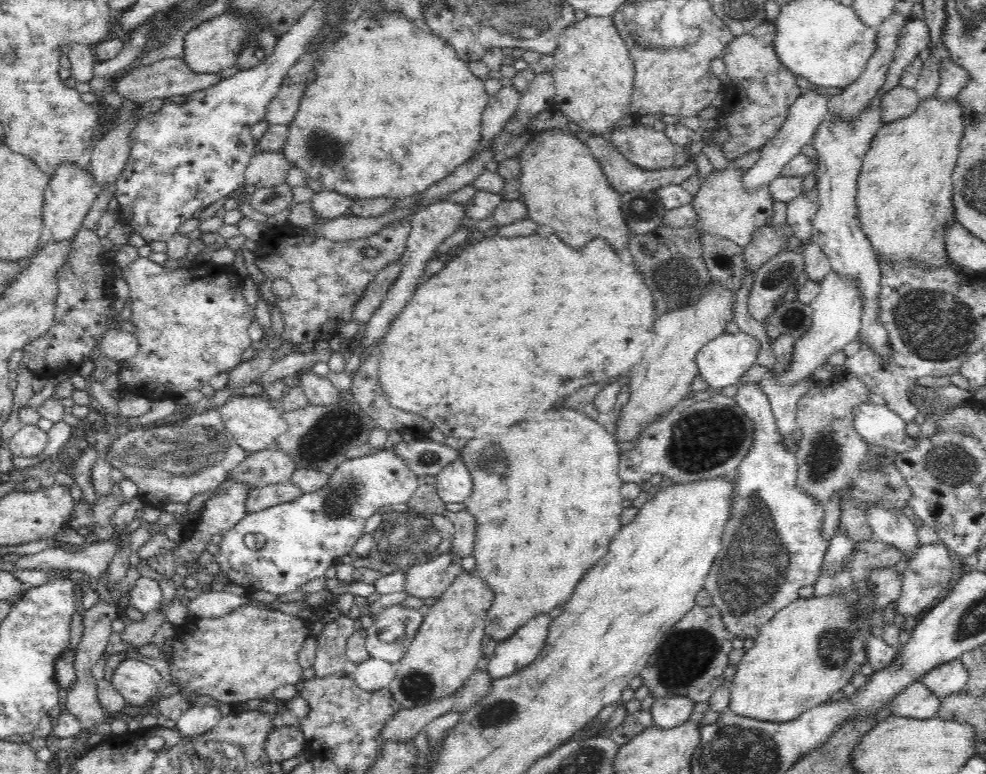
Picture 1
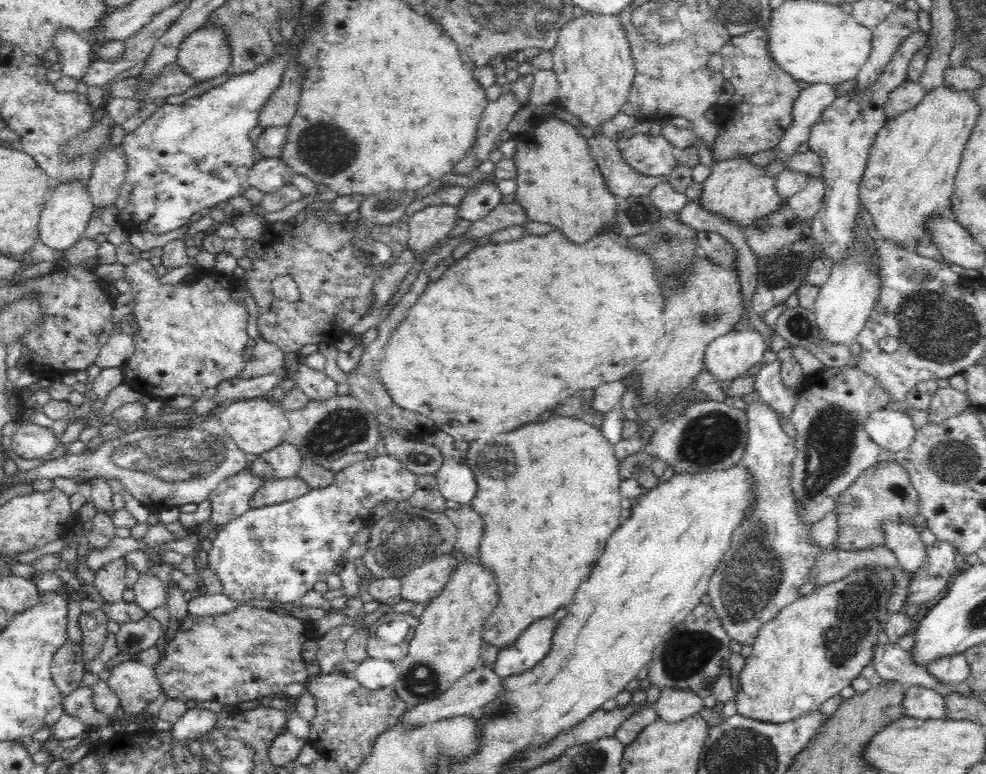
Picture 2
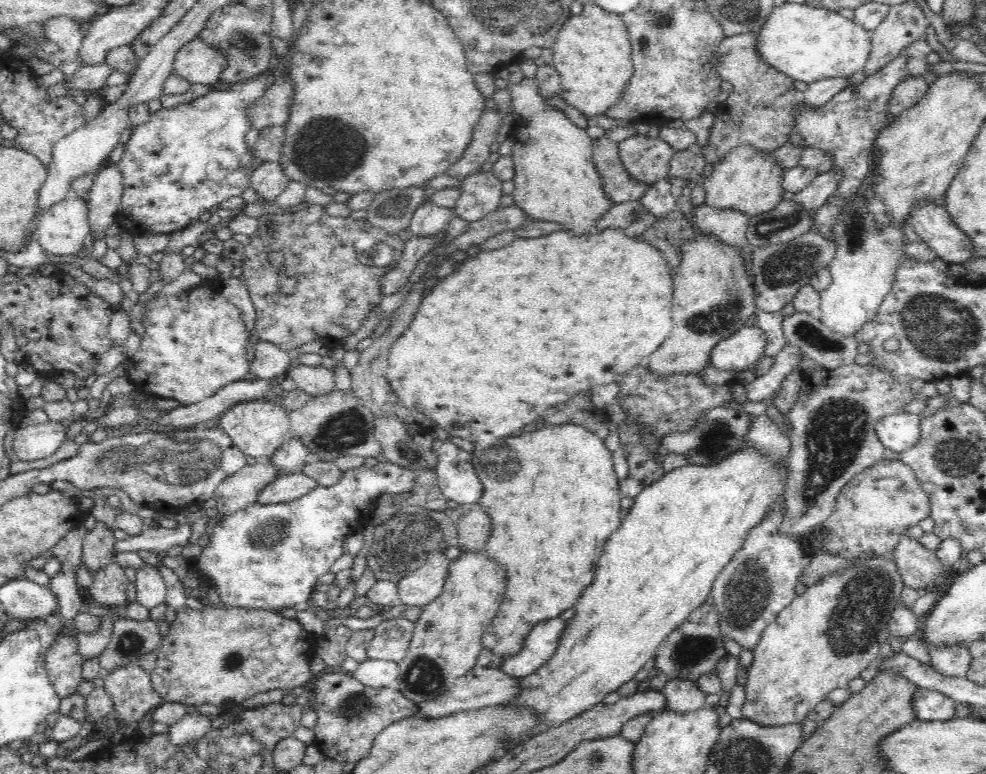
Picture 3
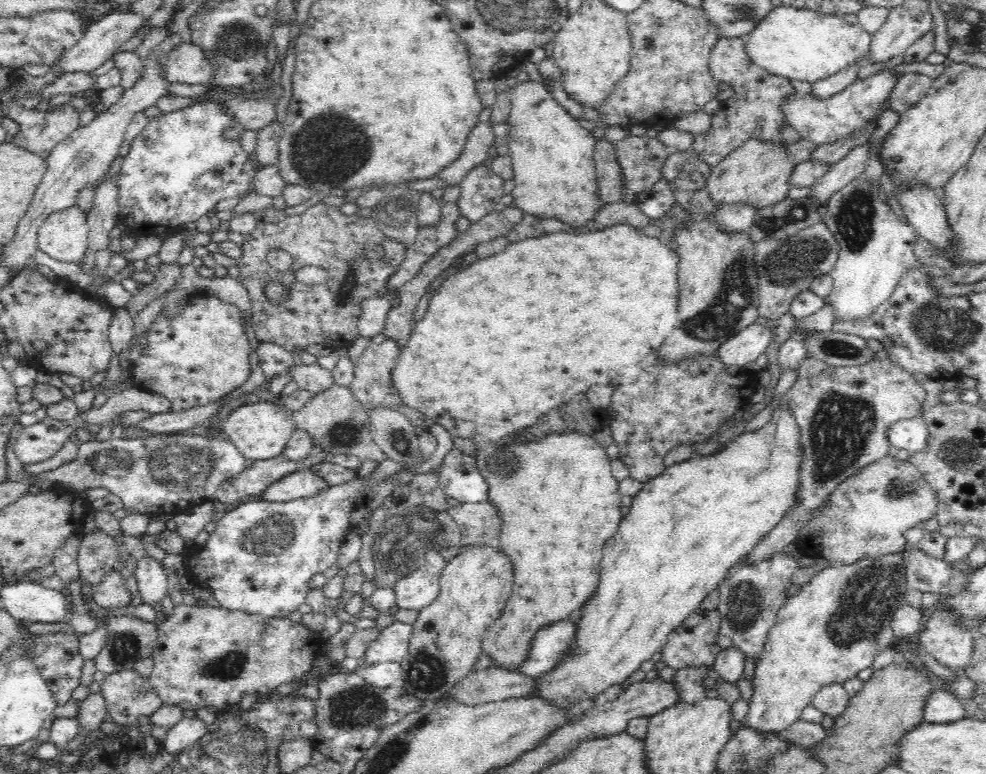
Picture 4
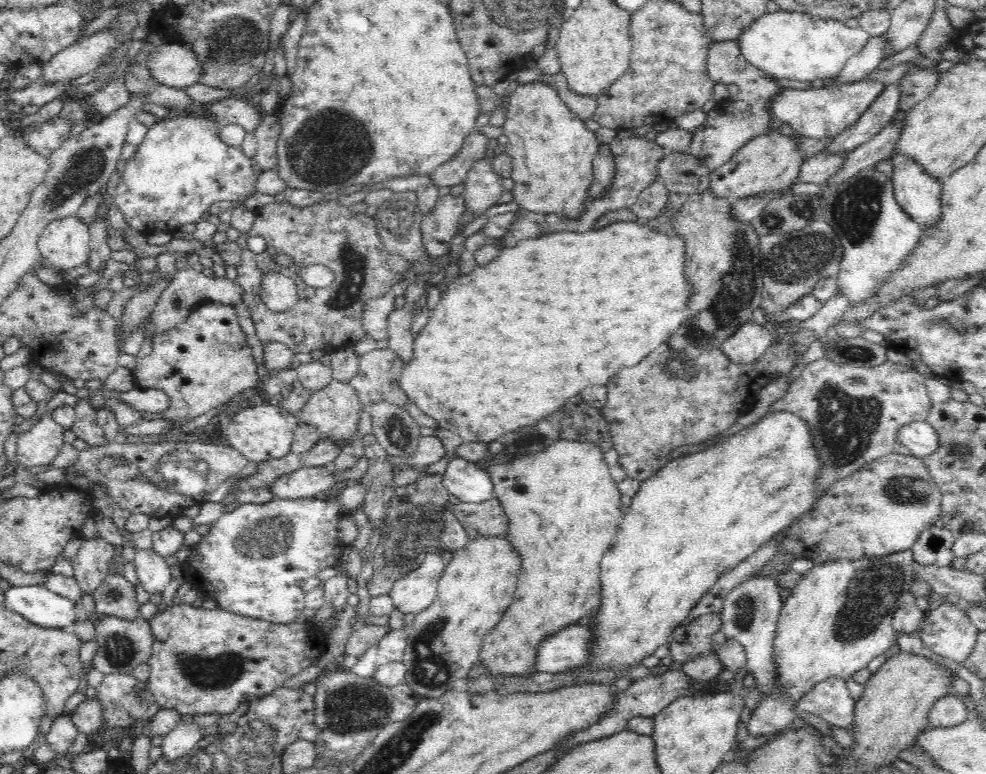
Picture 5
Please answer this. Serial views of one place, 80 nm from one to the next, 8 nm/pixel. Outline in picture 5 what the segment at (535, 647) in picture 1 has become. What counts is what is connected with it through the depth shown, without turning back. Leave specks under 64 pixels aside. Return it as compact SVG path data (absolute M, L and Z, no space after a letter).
M568 626L552 634L540 644L540 652L536 656L534 671L554 674L567 672L569 669L582 667L590 648L590 630L586 626Z

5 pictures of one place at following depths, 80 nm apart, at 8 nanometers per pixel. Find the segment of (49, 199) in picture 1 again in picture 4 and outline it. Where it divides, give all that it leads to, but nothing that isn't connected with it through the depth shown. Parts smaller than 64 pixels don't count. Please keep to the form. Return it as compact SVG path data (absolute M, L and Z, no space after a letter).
M78 204L50 214L40 226L36 245L58 261L78 263L86 252L87 214Z

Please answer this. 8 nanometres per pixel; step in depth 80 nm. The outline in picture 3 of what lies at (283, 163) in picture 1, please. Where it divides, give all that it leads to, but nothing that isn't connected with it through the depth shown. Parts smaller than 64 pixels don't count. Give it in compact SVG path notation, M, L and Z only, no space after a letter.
M264 161L254 169L249 183L261 197L272 201L286 189L290 181L280 162Z

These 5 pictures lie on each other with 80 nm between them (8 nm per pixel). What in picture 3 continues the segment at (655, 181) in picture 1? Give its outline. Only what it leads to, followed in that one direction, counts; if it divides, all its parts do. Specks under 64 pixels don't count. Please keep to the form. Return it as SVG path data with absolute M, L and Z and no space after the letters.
M606 135L592 140L593 159L600 173L604 191L612 203L641 200L652 185L636 180L619 157L619 143Z

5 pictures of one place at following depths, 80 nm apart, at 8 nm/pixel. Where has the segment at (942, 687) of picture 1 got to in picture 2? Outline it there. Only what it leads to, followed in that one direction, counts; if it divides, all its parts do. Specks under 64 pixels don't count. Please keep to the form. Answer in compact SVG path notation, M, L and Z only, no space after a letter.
M964 653L953 657L940 657L931 662L927 668L929 676L932 676L941 686L960 686L967 684L970 668Z

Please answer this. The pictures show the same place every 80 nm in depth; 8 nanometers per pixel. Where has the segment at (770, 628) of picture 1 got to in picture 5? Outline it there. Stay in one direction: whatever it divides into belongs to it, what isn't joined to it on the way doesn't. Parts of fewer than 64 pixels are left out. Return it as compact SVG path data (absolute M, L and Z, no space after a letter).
M908 548L886 556L872 556L853 561L828 561L804 574L803 579L793 588L792 595L785 600L776 622L772 640L775 686L770 695L760 693L758 706L747 722L749 736L762 736L786 730L787 726L798 718L796 708L800 700L804 700L804 696L814 686L830 678L846 680L853 677L856 672L867 668L874 657L884 654L892 643L896 642L898 633L892 626L892 617L899 608L913 600L913 562L913 550Z

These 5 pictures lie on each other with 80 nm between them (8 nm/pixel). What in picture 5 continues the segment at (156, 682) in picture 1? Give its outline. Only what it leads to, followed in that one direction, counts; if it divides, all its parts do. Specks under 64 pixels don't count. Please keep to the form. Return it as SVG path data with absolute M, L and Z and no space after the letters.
M132 673L106 675L97 691L98 701L102 703L102 711L104 711L104 725L110 729L126 728L129 730L138 719L145 719L149 722L161 710L160 705L154 699L152 690L148 687L148 682L136 679Z

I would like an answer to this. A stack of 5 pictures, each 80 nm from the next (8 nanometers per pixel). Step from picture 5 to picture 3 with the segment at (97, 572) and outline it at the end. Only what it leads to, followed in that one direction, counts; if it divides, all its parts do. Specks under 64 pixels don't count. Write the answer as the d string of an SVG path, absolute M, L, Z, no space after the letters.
M96 519L96 527L88 530L83 542L83 555L81 560L92 570L97 572L104 568L108 562L114 562L114 537L113 529L107 524Z

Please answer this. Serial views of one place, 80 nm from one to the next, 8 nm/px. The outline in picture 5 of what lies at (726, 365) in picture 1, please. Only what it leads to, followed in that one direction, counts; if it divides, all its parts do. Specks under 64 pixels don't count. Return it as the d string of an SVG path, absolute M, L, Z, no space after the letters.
M752 321L732 334L720 349L733 363L750 364L773 346L775 336L770 326L760 326Z

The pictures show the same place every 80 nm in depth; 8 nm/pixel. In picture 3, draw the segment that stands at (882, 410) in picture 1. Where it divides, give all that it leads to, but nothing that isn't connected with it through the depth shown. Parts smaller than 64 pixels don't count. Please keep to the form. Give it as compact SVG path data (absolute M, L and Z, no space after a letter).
M894 412L878 418L874 424L874 433L890 452L908 450L918 442L921 420L917 414Z

